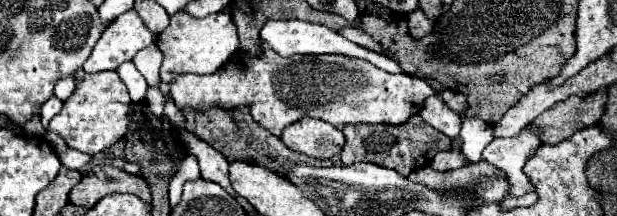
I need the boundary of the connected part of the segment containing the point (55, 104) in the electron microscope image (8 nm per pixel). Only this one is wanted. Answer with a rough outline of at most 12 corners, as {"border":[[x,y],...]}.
{"border":[[55,96],[44,103],[40,119],[45,129],[61,111],[63,102]]}

